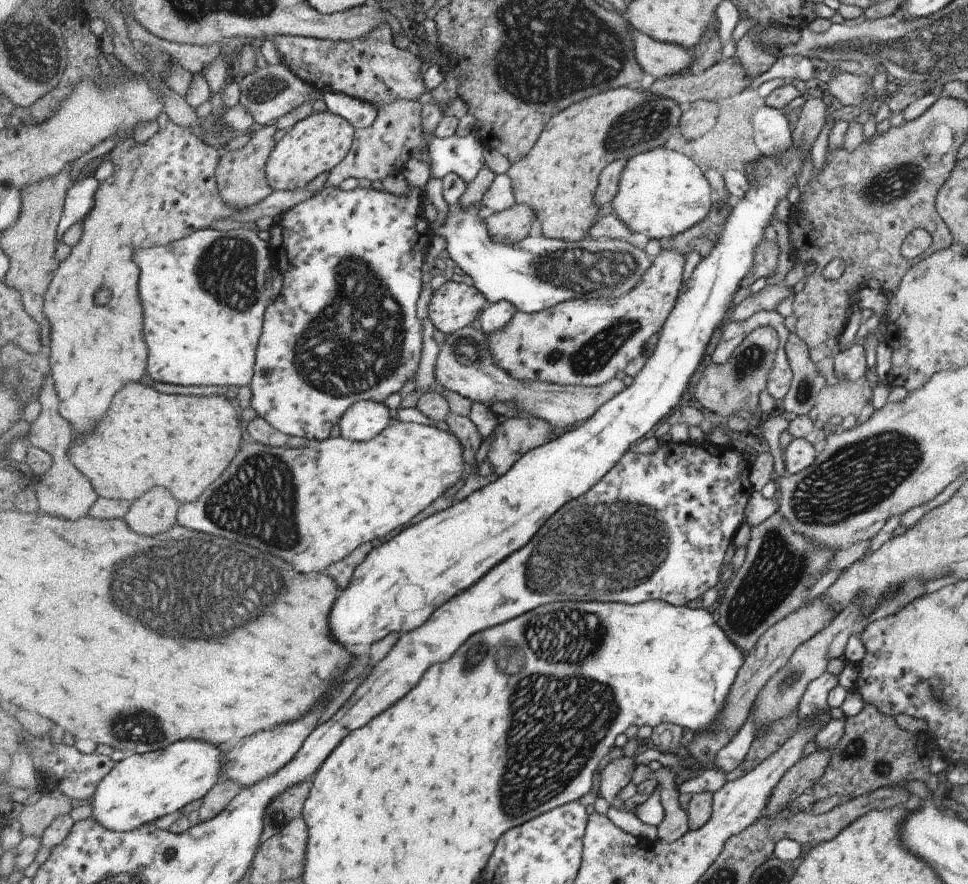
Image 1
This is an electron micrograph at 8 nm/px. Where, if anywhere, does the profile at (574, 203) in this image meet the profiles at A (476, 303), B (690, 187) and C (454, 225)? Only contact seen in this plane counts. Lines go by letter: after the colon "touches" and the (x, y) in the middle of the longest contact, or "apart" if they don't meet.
A: apart
B: touches (646, 151)
C: touches (561, 238)

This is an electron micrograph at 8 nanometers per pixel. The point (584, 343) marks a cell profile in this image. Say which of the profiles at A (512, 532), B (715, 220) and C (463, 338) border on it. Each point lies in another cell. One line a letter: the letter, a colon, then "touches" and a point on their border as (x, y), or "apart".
A: touches (668, 315)
B: touches (673, 250)
C: touches (536, 377)

